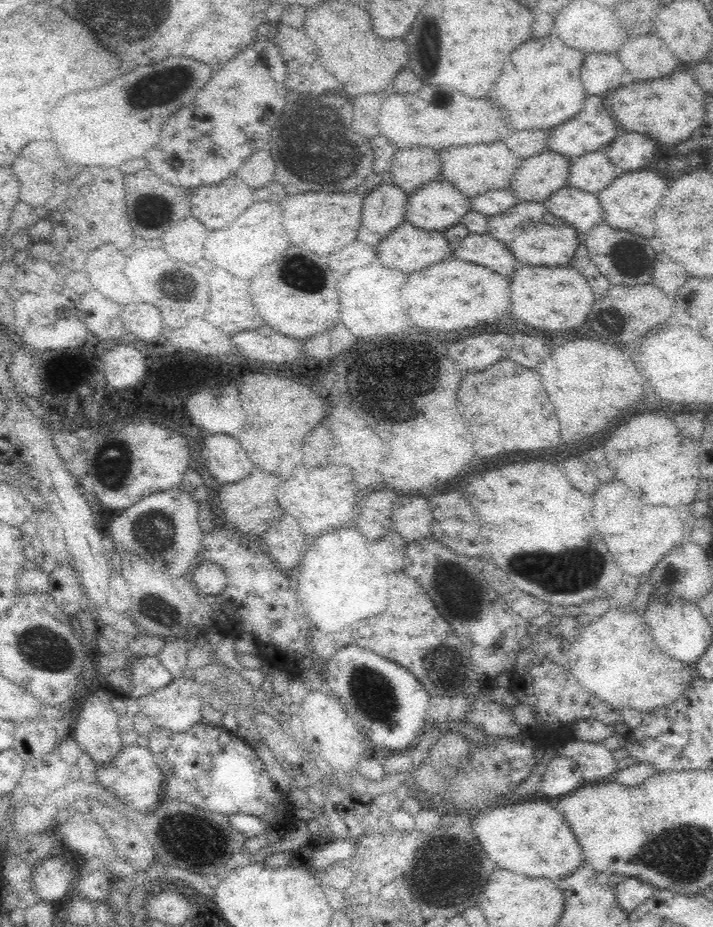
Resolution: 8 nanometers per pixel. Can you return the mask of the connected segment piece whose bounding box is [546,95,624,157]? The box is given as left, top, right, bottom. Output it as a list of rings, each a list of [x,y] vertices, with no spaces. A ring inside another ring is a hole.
[[[592,95],[587,96],[584,102],[584,108],[580,110],[572,120],[567,120],[564,124],[556,126],[548,138],[546,151],[552,150],[564,156],[579,157],[586,153],[602,150],[606,145],[612,142],[613,138],[624,132],[611,116],[609,111],[604,107],[604,96]]]

